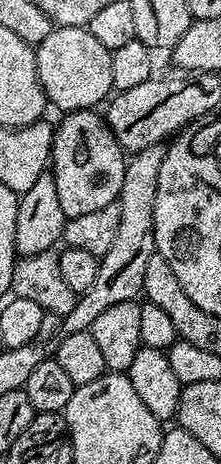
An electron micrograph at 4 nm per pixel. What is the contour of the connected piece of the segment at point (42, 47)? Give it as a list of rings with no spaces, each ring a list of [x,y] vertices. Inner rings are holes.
[[[54,26],[43,41],[36,44],[35,65],[39,85],[45,90],[45,98],[58,107],[58,112],[88,111],[96,108],[96,103],[104,104],[113,91],[111,81],[111,57],[113,53],[95,37],[91,37],[88,27]]]

